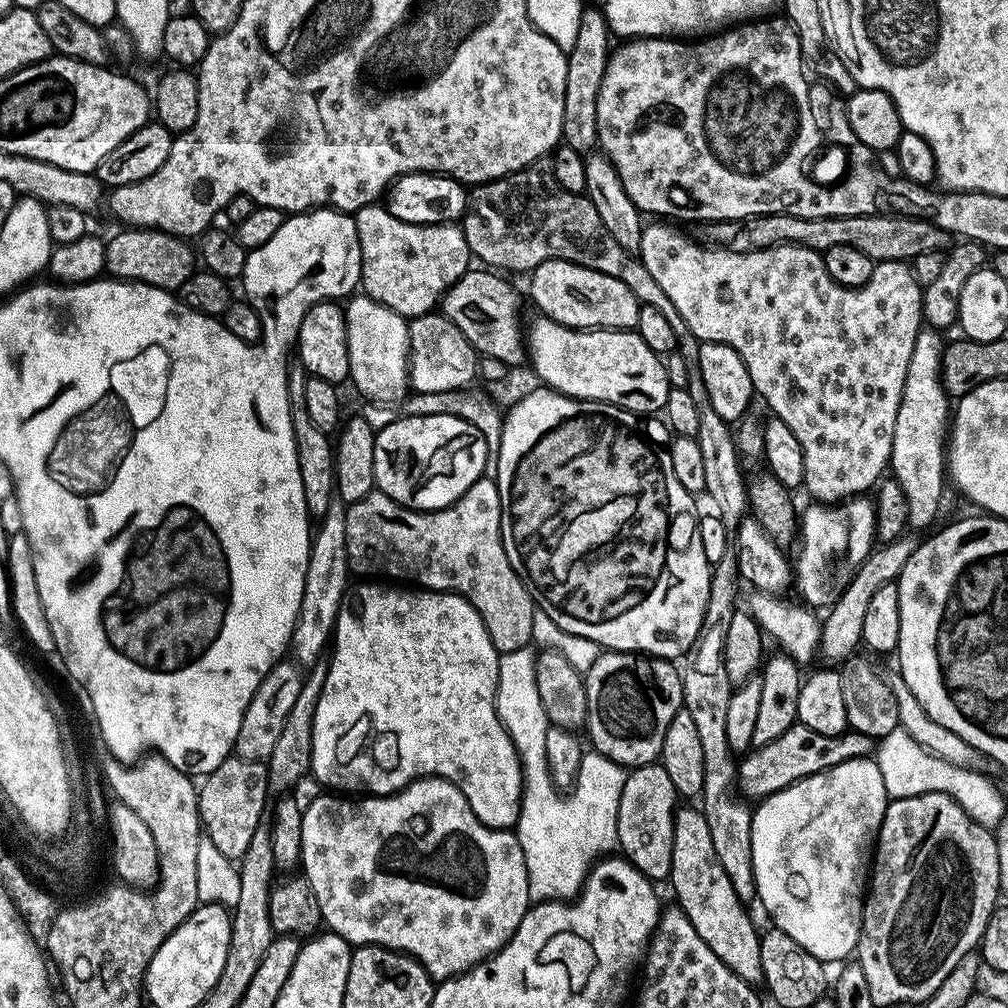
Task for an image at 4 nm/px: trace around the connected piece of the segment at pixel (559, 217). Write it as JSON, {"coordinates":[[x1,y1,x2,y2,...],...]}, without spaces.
{"coordinates":[[537,162,497,180,488,180,471,189,468,211,462,221,469,253,481,265,492,270,531,274,547,260,565,260,626,282,641,305,649,304,670,321,678,345,678,355,686,362,687,393,693,399,698,414,698,434,695,436,706,461,704,492,712,499,715,515,729,530,739,528,748,507,748,484,740,473,741,457,736,451,736,437,729,421,718,418,711,405,701,370,700,345,702,341,686,326,686,318,678,314,674,302,666,298,662,286,654,282,650,270,635,256,624,252,617,239,606,230,592,201,579,192,566,190,554,178,551,163]]}

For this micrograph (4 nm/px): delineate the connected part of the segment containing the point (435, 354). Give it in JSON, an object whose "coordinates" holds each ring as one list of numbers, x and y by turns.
{"coordinates":[[433,310,425,316,413,316,407,323,408,382,413,393,458,392,467,389,472,379,477,379,478,353,452,320,447,320,439,311]]}

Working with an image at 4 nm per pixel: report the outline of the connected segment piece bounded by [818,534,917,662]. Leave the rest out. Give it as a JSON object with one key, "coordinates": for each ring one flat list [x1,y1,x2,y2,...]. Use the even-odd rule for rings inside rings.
{"coordinates":[[911,535,899,536,891,540,889,544,880,544,873,547,868,557,860,563,851,582,842,590,842,594,836,597,834,603,827,609,828,617,822,620,819,655,824,655,828,660,843,662,862,644,862,618,866,618,866,610,870,598,882,586,893,583,899,577,900,571,906,566,910,554,916,549,917,541,911,540],[857,647,857,648,856,648]]}

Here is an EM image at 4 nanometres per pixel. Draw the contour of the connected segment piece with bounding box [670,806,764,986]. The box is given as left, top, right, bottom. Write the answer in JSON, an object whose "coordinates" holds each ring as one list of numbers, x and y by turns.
{"coordinates":[[680,806,676,809,671,884,673,890,676,891,675,903,686,914,686,918,694,922,694,930,698,930,702,942,706,942,706,946,710,946,710,950,714,950,714,954,718,954,718,958,722,958,722,962,726,962,726,966,730,966,730,970,738,974,738,978,742,978,747,984,759,985,764,978,760,965,762,962,761,933,756,932,755,922,748,917,748,912,744,909,747,908,745,901,740,900,738,894,734,894,734,886,730,886,730,874,726,874,726,870,722,870,722,862,718,862,718,854,710,838,710,826,706,826,706,818,699,807]]}

